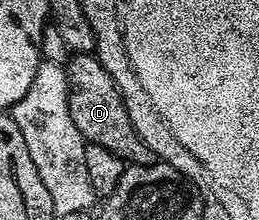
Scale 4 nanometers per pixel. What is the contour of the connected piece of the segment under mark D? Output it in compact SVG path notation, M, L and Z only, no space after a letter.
M73 53L65 65L65 74L69 80L69 106L71 119L75 127L85 137L90 145L107 147L111 155L119 155L119 159L126 165L152 165L155 158L153 152L143 143L135 127L131 125L131 118L127 115L127 107L123 107L123 99L107 71L99 63L99 59L92 53Z

